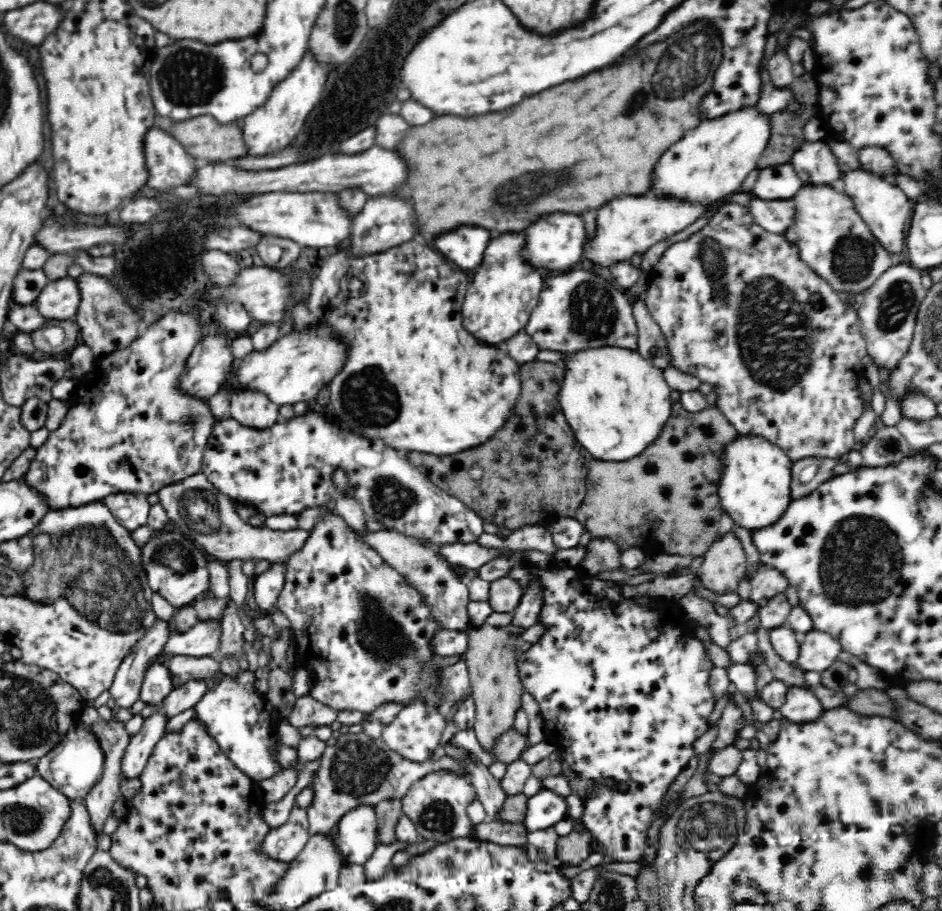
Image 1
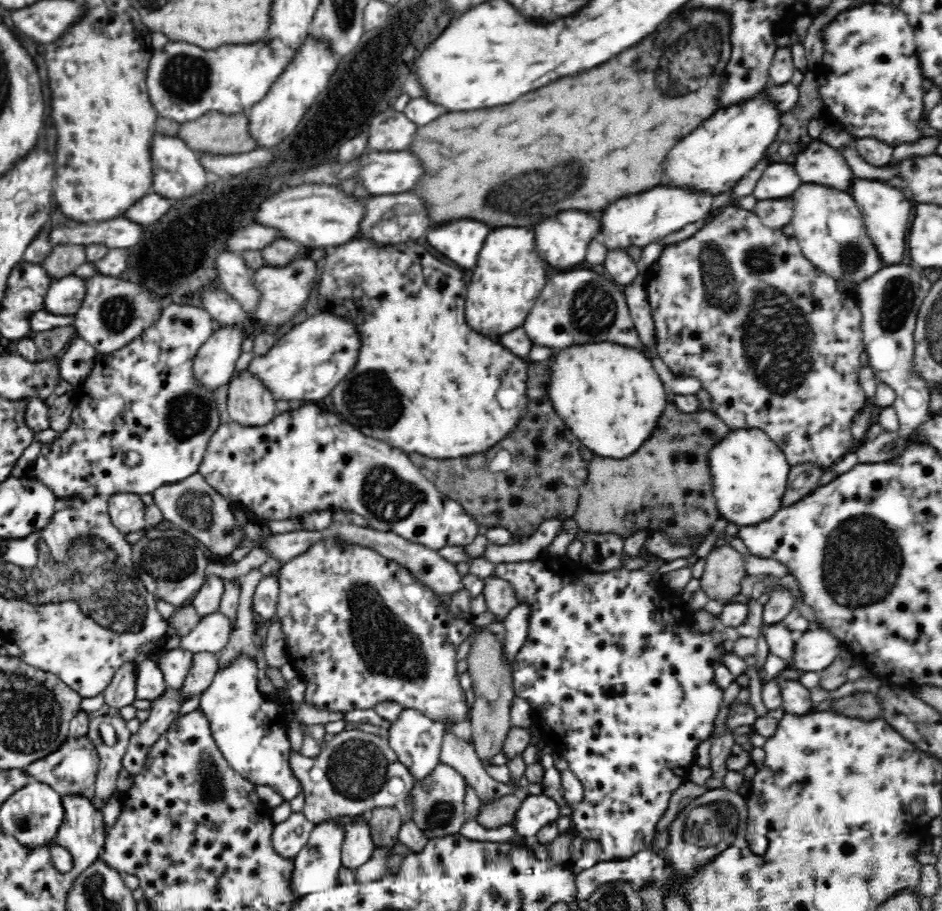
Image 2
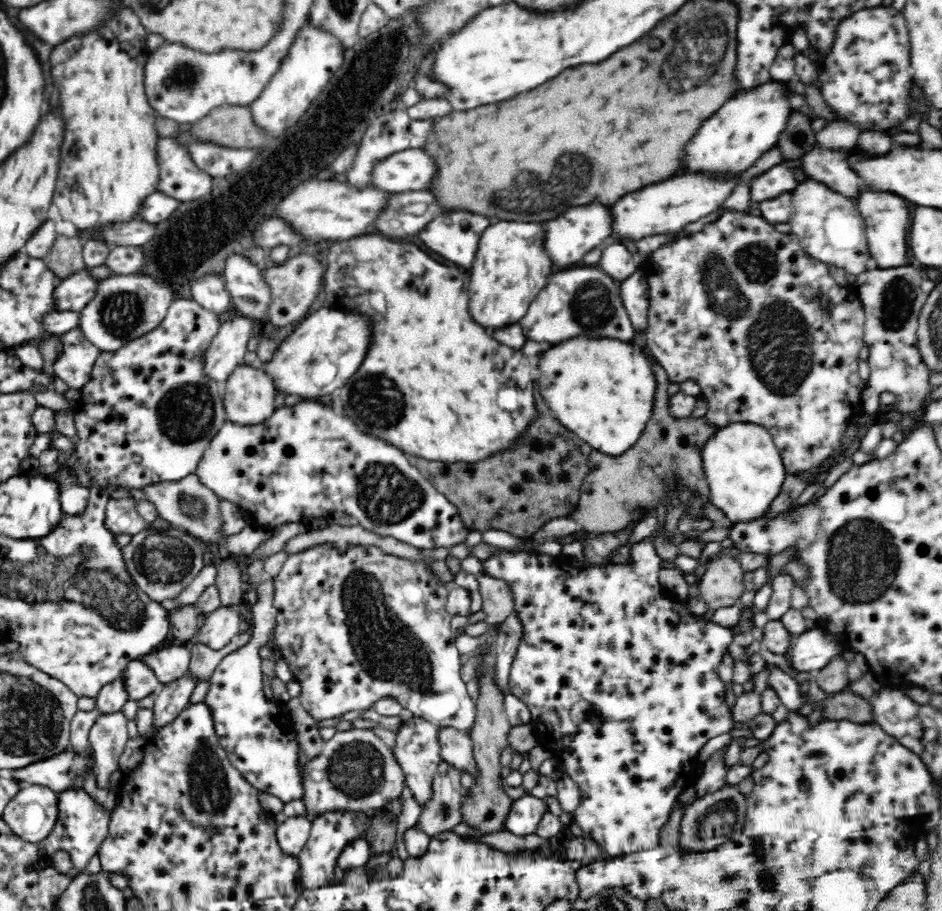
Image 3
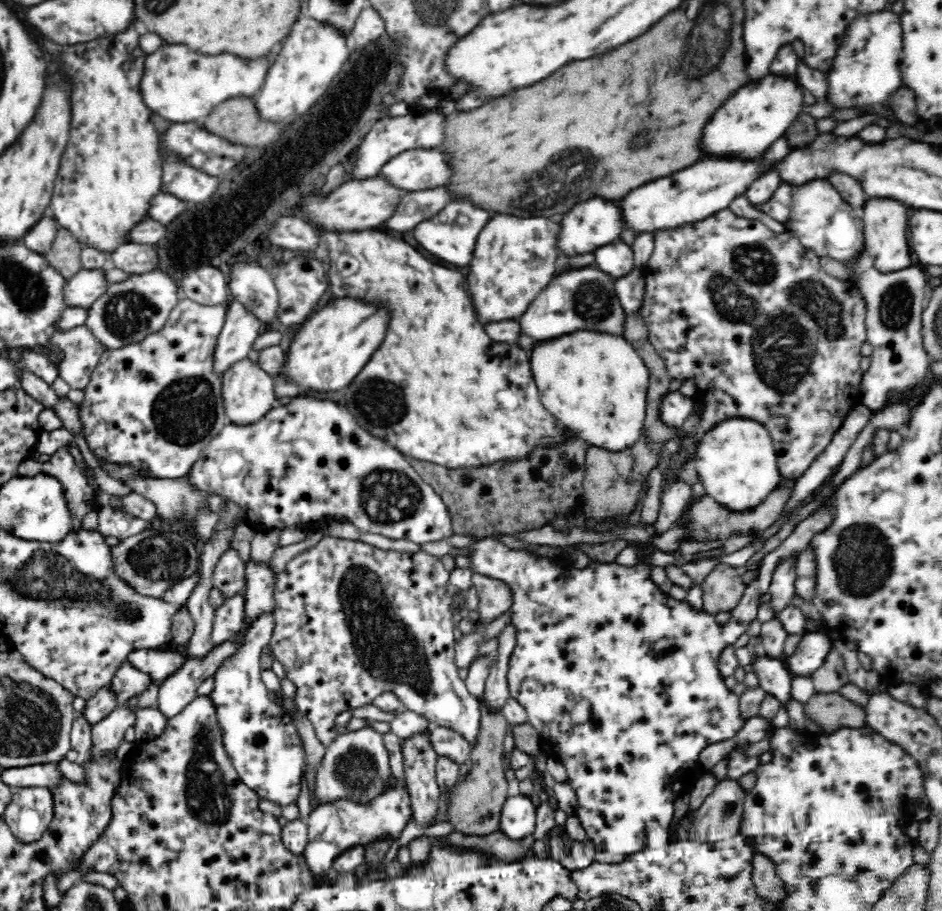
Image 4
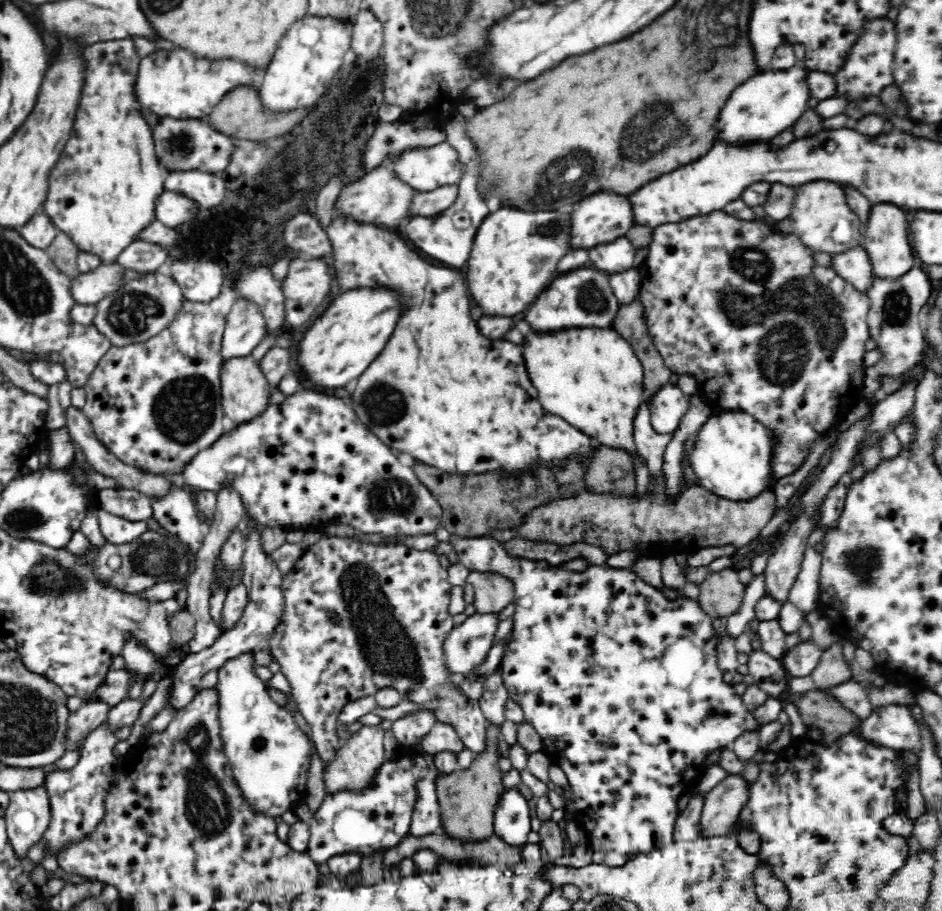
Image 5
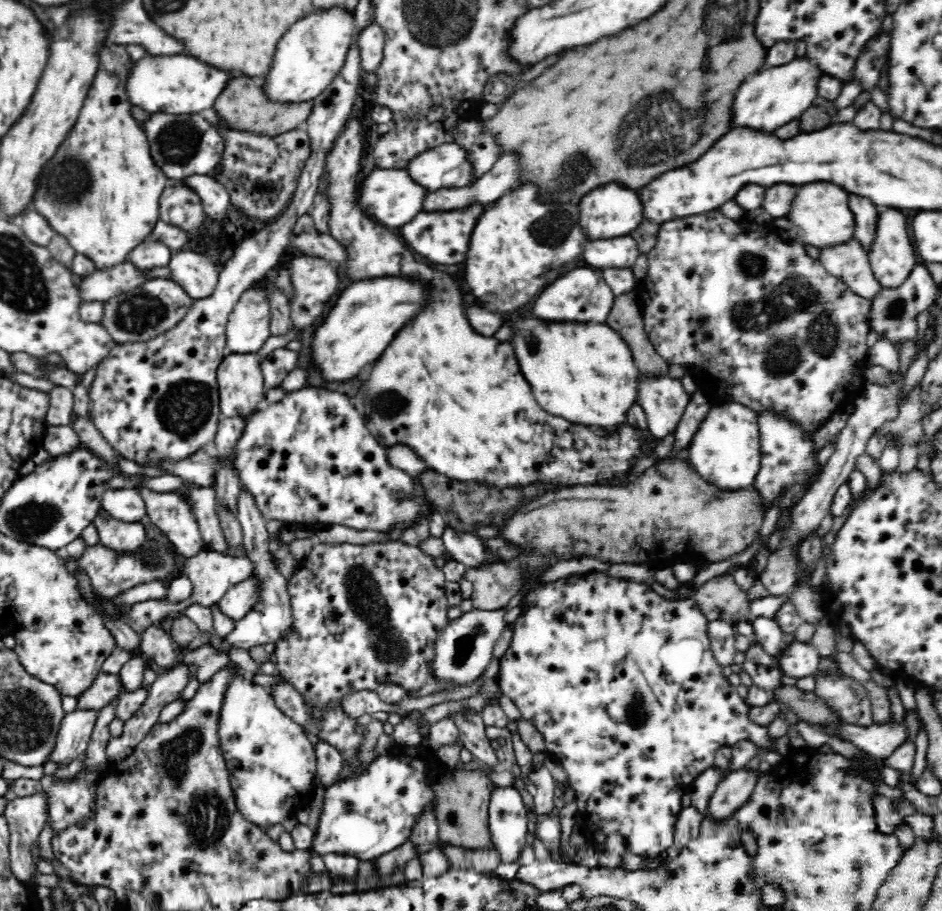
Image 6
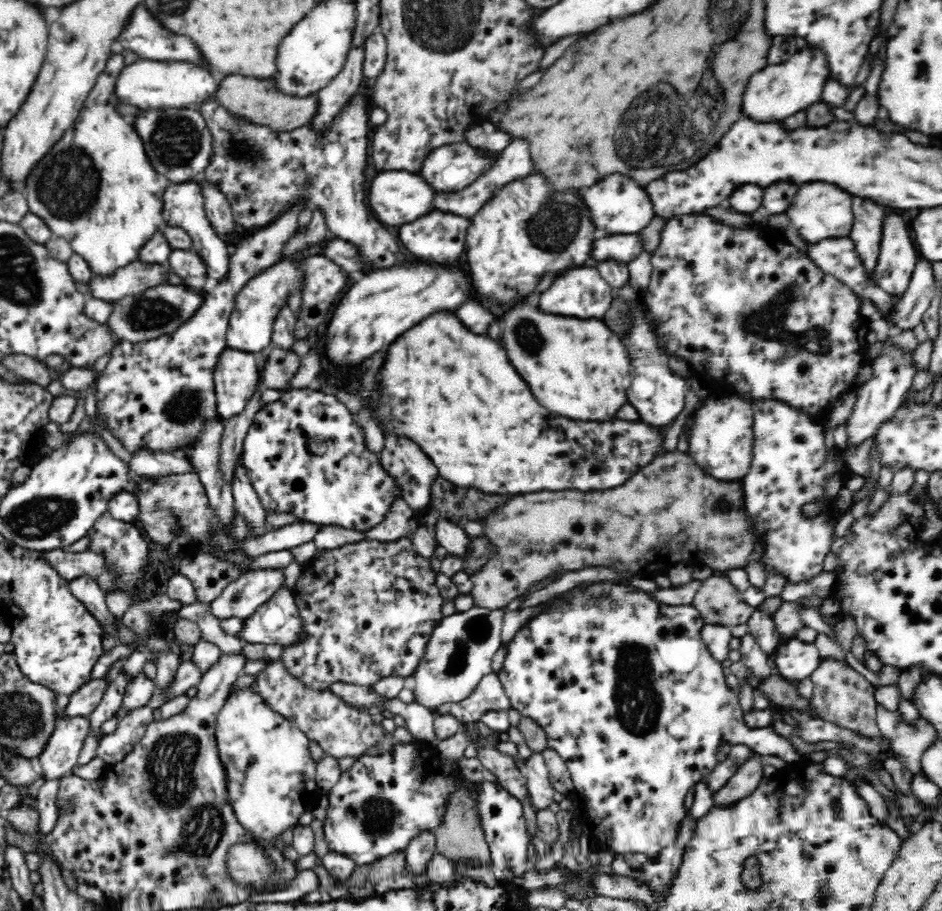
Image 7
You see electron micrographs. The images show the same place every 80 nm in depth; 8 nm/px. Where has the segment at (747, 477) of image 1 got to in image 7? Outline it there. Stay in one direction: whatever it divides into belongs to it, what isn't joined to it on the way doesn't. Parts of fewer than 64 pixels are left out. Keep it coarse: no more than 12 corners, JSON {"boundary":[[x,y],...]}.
{"boundary":[[712,396],[686,453],[703,474],[743,482],[754,460],[751,405]]}

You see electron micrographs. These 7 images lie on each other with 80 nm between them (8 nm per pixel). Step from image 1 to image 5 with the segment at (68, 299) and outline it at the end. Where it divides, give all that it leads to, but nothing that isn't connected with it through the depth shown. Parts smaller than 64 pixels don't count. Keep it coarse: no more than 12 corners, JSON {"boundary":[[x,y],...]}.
{"boundary":[[111,262],[80,271],[69,289],[76,304],[95,305],[126,282]]}

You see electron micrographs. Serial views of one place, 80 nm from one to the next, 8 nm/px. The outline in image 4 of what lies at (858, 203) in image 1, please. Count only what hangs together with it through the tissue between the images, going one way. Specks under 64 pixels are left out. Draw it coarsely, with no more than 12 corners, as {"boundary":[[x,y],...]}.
{"boundary":[[868,198],[865,252],[882,273],[912,267],[908,208]]}

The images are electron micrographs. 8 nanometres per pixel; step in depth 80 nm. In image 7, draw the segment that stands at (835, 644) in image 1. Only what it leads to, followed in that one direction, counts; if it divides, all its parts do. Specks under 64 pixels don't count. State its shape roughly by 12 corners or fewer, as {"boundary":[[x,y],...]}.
{"boundary":[[789,638],[772,660],[781,677],[810,677],[821,658],[813,642]]}

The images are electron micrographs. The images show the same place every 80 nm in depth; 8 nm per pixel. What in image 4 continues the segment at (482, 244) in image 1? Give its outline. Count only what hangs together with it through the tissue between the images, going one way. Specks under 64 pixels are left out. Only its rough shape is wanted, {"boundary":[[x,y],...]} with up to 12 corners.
{"boundary":[[450,202],[414,230],[438,258],[468,266],[490,214]]}

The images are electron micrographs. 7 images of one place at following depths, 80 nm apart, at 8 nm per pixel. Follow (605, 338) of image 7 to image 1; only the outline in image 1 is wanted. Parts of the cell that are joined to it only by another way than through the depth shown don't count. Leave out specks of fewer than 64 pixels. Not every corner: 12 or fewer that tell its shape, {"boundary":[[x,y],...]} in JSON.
{"boundary":[[634,350],[566,354],[576,438],[624,462],[658,440],[672,390]]}

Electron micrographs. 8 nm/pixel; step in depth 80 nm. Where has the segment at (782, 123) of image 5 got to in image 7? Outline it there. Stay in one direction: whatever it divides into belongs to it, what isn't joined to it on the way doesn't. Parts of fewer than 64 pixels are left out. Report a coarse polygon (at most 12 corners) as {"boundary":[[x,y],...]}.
{"boundary":[[806,46],[750,76],[741,113],[784,122],[821,102],[830,78]]}

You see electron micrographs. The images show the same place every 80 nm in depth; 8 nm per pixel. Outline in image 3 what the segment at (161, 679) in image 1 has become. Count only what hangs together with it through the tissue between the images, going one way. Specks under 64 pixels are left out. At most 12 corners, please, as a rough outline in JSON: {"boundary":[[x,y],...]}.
{"boundary":[[142,659],[124,672],[132,701],[157,694],[164,686]]}

